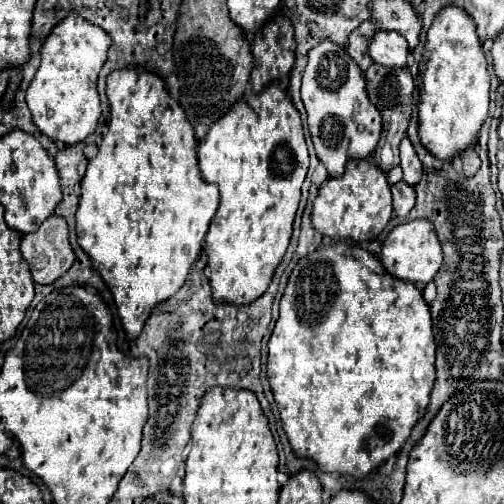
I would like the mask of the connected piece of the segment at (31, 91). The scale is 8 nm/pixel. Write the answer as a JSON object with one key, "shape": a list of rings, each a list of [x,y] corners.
{"shape":[[[69,12],[69,16],[65,16],[65,20],[61,20],[61,24],[45,38],[45,44],[39,50],[39,70],[27,88],[27,106],[41,134],[71,146],[83,142],[95,130],[101,116],[97,74],[107,60],[109,44],[109,34],[105,34],[103,28],[81,20],[77,12]]]}

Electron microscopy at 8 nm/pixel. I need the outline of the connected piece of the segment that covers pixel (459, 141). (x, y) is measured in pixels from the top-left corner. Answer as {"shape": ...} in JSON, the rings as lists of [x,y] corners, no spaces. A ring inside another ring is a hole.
{"shape":[[[451,4],[435,16],[427,32],[419,78],[419,138],[437,158],[449,160],[477,140],[489,108],[487,58],[483,54],[481,38],[477,36],[477,26],[465,8]]]}

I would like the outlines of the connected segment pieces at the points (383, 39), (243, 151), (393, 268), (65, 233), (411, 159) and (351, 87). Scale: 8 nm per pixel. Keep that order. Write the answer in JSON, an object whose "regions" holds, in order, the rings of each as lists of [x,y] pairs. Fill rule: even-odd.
{"regions":[[[[379,30],[369,44],[369,56],[373,62],[387,66],[387,68],[401,68],[407,66],[409,56],[407,40],[403,40],[397,32],[383,32]]],[[[277,82],[269,84],[269,88],[263,88],[259,94],[241,96],[241,100],[237,100],[237,104],[233,104],[221,120],[211,124],[205,138],[199,140],[197,158],[205,180],[215,182],[221,194],[221,204],[205,238],[213,298],[231,304],[249,304],[267,290],[273,272],[289,246],[301,186],[309,168],[301,116],[287,90],[283,90]]],[[[411,220],[411,222],[399,224],[389,232],[389,236],[383,242],[381,264],[395,278],[415,282],[415,284],[417,282],[427,284],[435,278],[437,270],[441,268],[441,262],[443,262],[441,244],[439,244],[437,232],[435,232],[433,224],[429,224],[429,220]]],[[[59,214],[49,216],[37,232],[29,232],[21,238],[21,254],[27,260],[35,282],[53,284],[75,262],[67,220]]],[[[405,138],[401,140],[401,168],[403,168],[403,180],[411,186],[415,186],[421,176],[423,176],[423,166],[421,166],[421,160],[417,158],[417,152],[413,148],[413,144]]],[[[325,40],[317,44],[307,58],[301,98],[309,116],[309,132],[317,158],[327,166],[329,176],[339,176],[349,158],[367,158],[373,152],[381,136],[381,114],[373,108],[369,92],[365,92],[365,76],[345,48]]]]}

